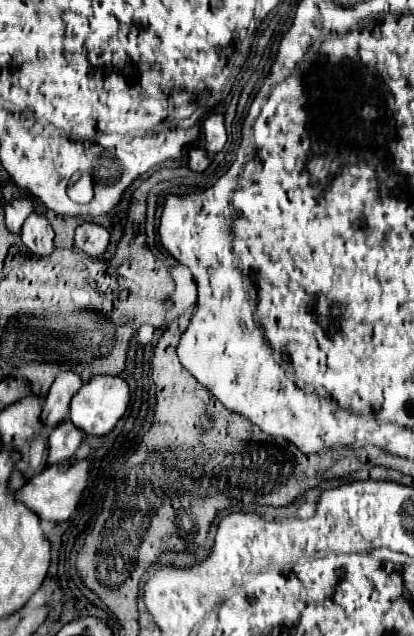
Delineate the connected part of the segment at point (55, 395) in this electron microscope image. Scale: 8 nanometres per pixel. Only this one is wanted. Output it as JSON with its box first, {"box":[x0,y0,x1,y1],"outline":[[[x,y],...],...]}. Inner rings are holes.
{"box":[42,370,82,428],"outline":[[[70,370],[60,372],[54,380],[52,388],[48,390],[42,406],[42,424],[48,428],[58,426],[60,422],[68,422],[70,400],[76,390],[82,386],[82,378]]]}

